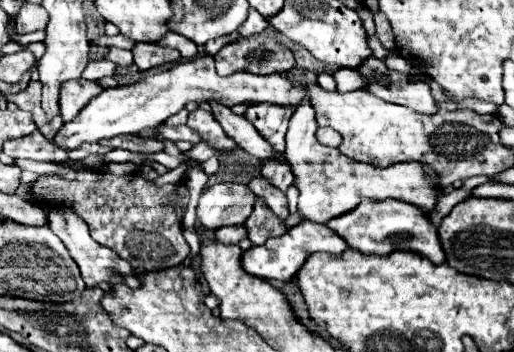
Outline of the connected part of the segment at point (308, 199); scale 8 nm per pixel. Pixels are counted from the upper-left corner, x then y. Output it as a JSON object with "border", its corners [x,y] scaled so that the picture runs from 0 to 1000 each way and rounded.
{"border":[[[588,278],[572,330],[564,335],[553,443],[564,460],[568,489],[576,500],[572,523],[584,540],[580,602],[588,608],[591,625],[638,631],[654,614],[689,597],[696,585],[696,568],[704,563],[720,563],[720,568],[770,563],[829,591],[833,602],[848,591],[860,534],[852,528],[852,494],[844,494],[844,483],[837,483],[837,472],[829,472],[825,460],[782,460],[755,477],[689,460],[685,449],[673,449],[658,420],[626,415],[615,398],[615,369],[619,352],[615,352],[611,307],[603,301],[603,278]]]}

